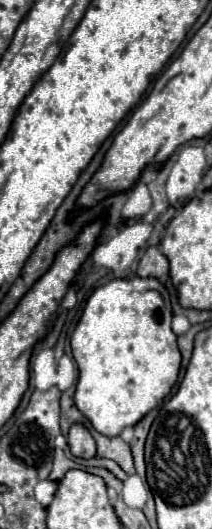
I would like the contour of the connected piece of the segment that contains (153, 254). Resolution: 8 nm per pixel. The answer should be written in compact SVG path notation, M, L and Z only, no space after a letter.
M149 247L137 267L137 275L139 277L153 277L159 279L163 275L169 273L169 261L165 259L165 255L161 253L159 247Z

